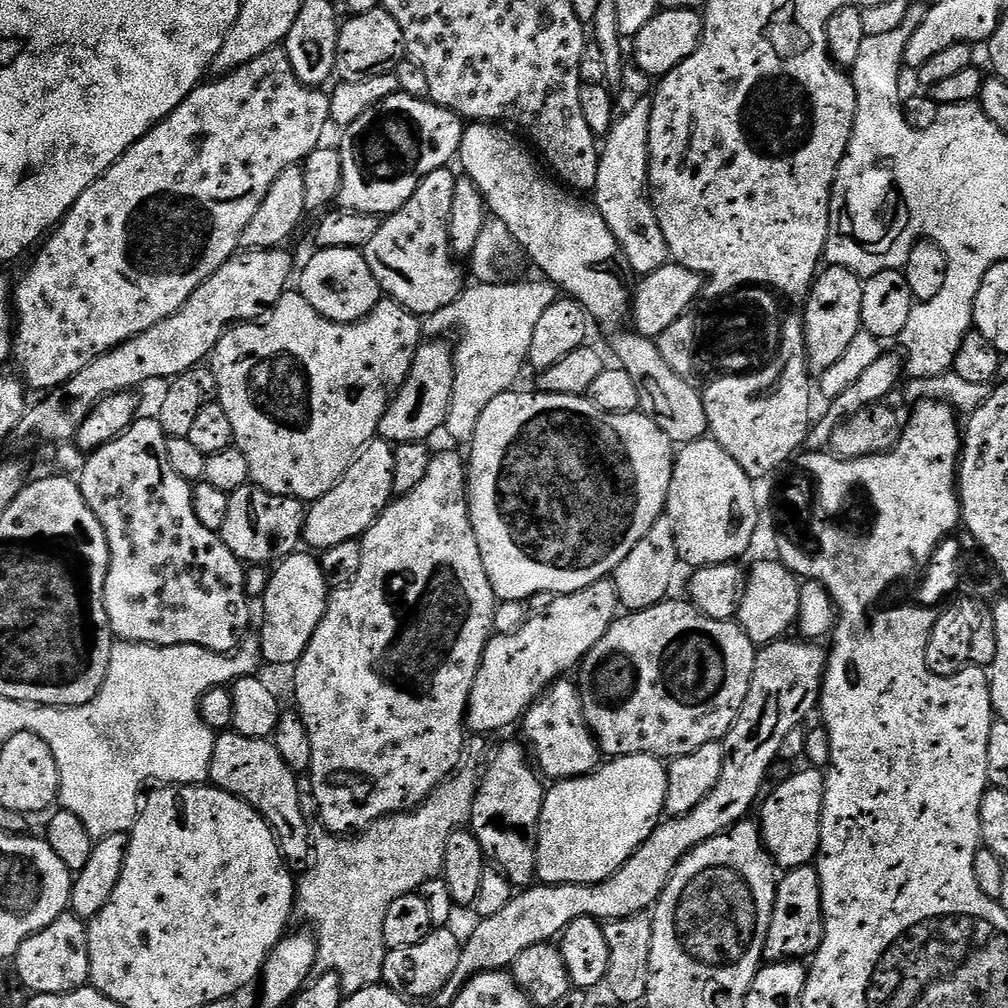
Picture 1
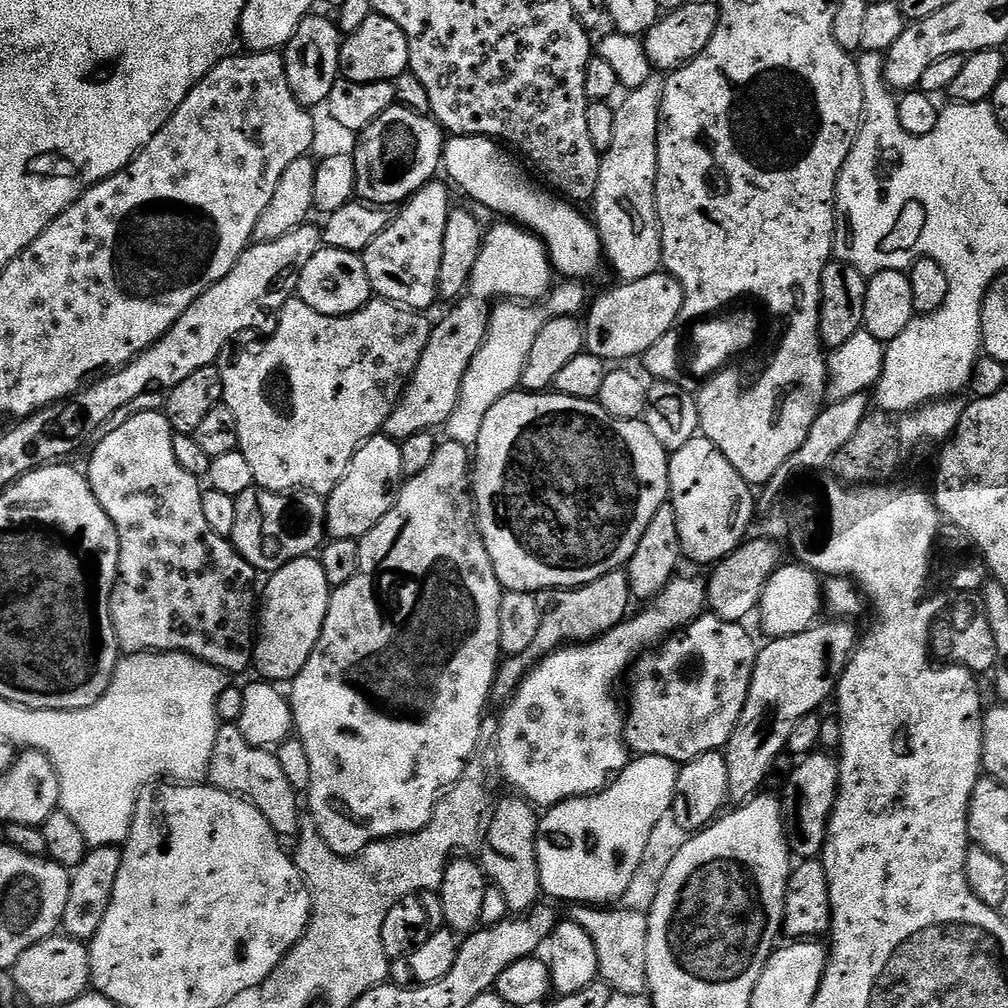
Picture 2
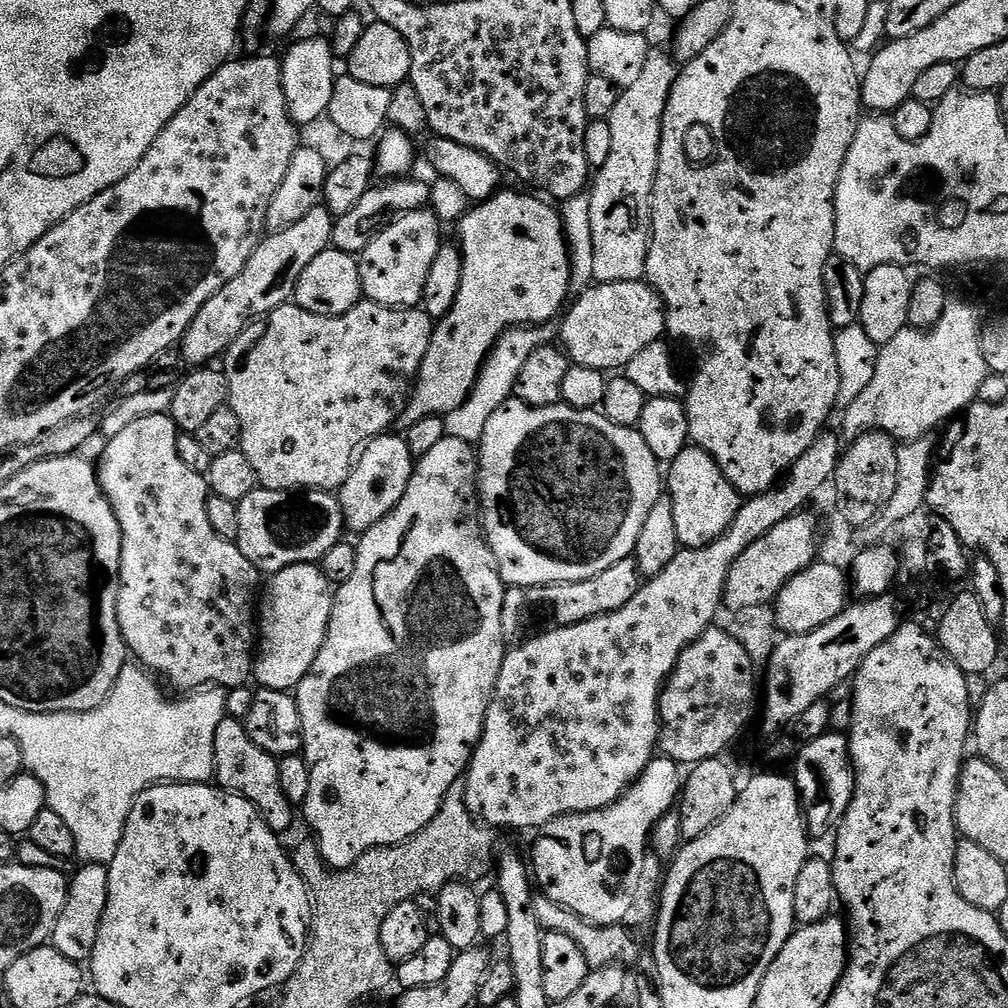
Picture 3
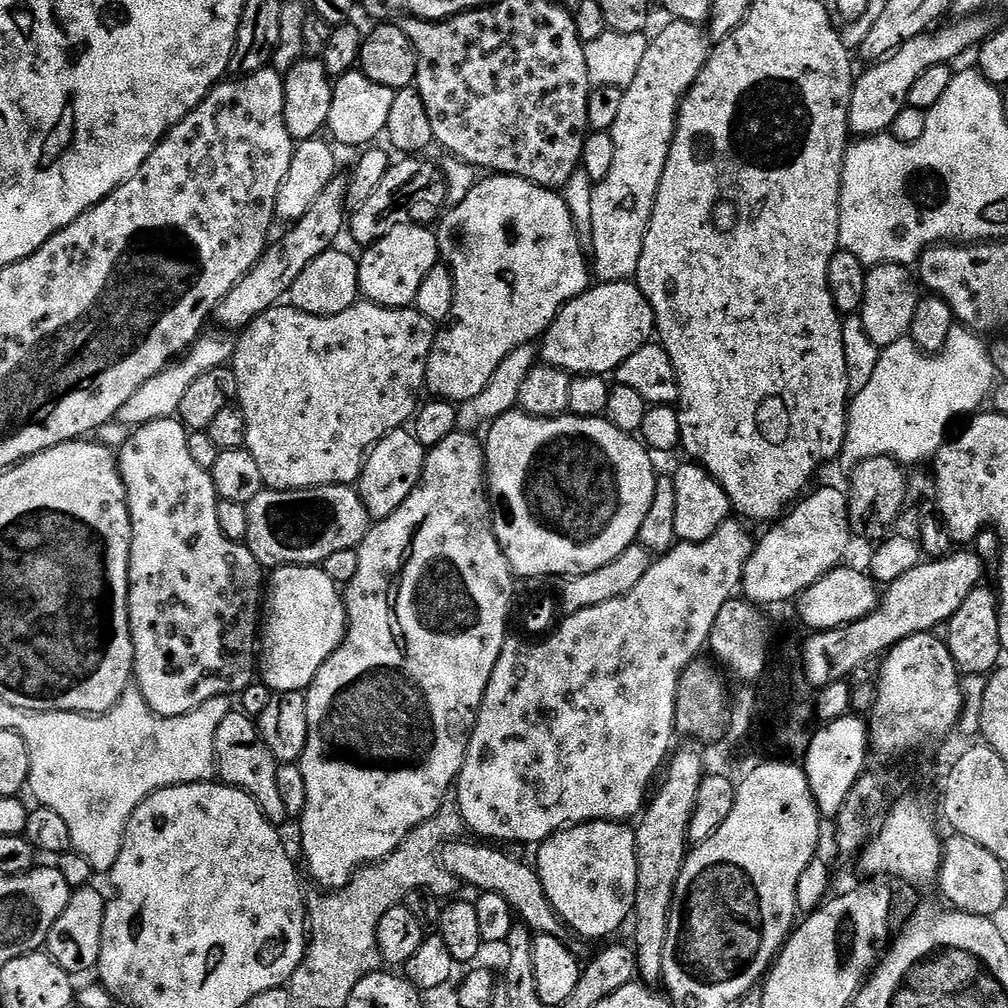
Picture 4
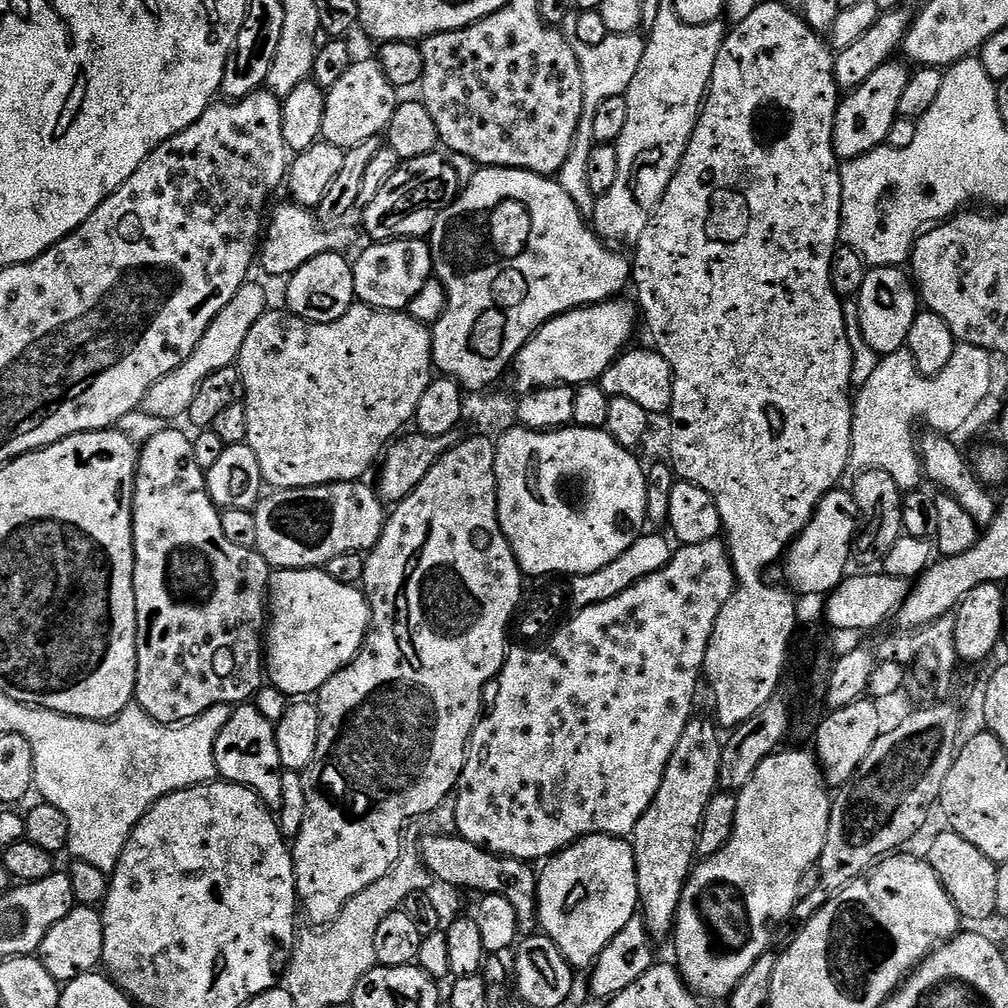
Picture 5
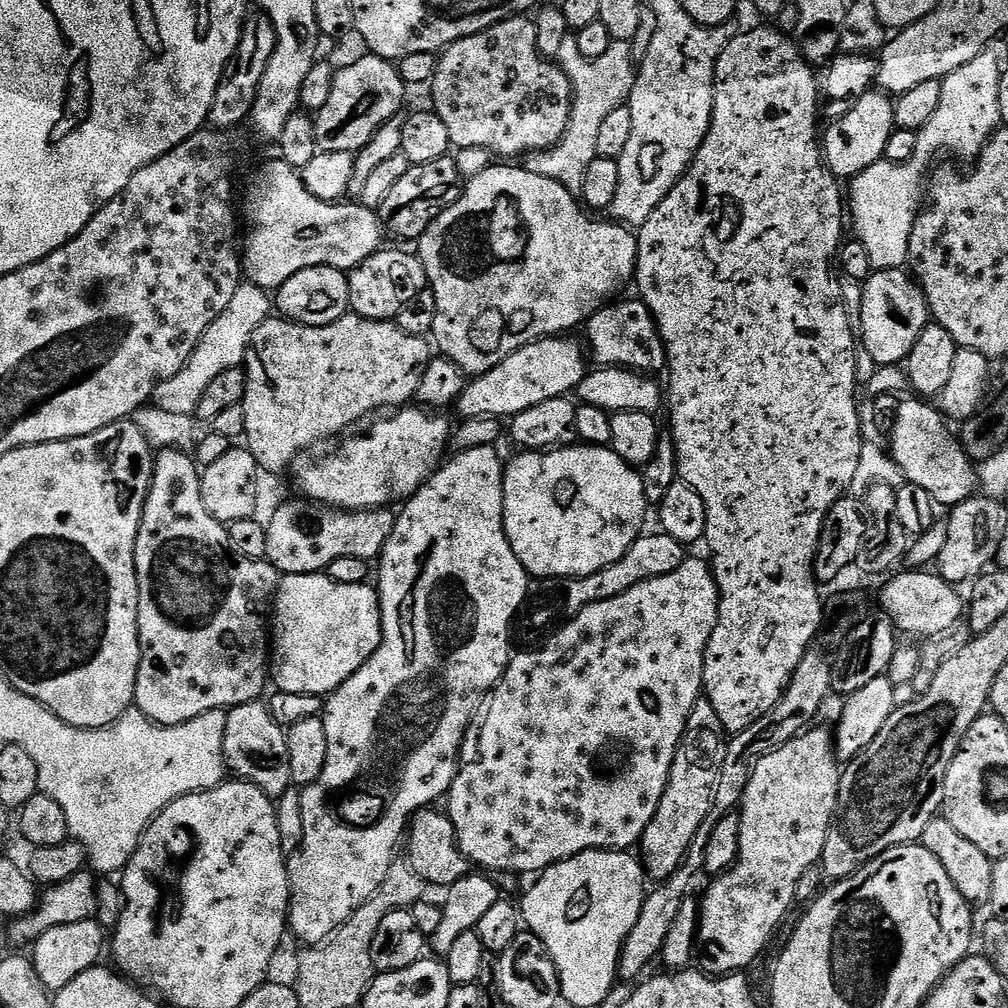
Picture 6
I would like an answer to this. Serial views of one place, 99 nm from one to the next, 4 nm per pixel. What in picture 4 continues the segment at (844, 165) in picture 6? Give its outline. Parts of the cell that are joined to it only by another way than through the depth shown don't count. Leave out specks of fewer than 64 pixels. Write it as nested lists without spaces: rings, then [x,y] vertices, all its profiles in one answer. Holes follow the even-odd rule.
[[[984,14],[966,16],[957,19],[957,24],[945,23],[945,28],[937,27],[929,30],[923,36],[910,38],[902,46],[898,46],[896,52],[891,52],[884,60],[877,60],[864,73],[855,77],[852,85],[852,97],[850,98],[850,110],[848,111],[848,127],[851,135],[856,138],[865,136],[879,136],[887,133],[892,127],[894,118],[902,114],[902,110],[908,107],[908,95],[914,86],[914,82],[930,66],[939,64],[951,65],[952,60],[959,58],[963,52],[975,49],[984,43],[994,31],[994,24],[988,21]]]

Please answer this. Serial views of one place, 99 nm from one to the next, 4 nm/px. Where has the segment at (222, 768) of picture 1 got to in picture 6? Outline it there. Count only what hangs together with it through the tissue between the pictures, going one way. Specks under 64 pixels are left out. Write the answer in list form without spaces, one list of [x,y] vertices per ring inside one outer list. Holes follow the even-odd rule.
[[[251,700],[239,704],[237,708],[227,709],[226,734],[224,735],[224,763],[229,773],[235,774],[239,779],[258,786],[267,796],[278,798],[287,788],[293,787],[290,774],[290,750],[288,749],[288,733],[278,722],[274,722],[272,712],[267,703],[260,700]]]

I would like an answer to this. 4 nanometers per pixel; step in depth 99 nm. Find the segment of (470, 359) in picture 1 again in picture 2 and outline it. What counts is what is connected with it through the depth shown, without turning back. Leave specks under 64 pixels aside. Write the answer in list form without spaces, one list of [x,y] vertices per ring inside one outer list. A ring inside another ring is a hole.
[[[568,278],[560,283],[553,287],[542,303],[500,302],[491,309],[484,341],[478,352],[474,354],[462,378],[458,406],[454,406],[454,414],[450,414],[448,419],[447,439],[459,444],[475,446],[478,442],[478,434],[482,434],[482,422],[486,422],[486,414],[490,414],[494,402],[506,398],[520,388],[522,370],[530,358],[534,338],[538,338],[538,330],[542,330],[542,326],[546,326],[546,322],[554,318],[579,317],[585,311],[584,288],[580,285],[583,283],[576,278]]]

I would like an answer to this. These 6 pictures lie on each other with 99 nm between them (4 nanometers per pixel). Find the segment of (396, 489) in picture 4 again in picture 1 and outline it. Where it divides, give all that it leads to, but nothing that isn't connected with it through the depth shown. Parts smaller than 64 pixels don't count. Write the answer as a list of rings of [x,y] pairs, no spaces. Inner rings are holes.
[[[379,438],[373,440],[348,467],[348,473],[326,495],[311,501],[304,518],[302,537],[303,543],[309,544],[309,549],[323,550],[363,537],[369,526],[384,513],[394,499],[392,491],[395,453],[395,447],[388,441]]]

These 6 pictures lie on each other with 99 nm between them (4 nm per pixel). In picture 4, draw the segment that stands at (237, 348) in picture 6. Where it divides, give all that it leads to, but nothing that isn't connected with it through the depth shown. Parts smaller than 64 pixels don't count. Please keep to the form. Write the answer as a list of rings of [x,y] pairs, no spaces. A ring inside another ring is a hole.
[[[220,334],[224,336],[208,336],[201,335],[200,339],[183,353],[175,362],[162,369],[158,374],[154,374],[154,378],[149,378],[143,386],[138,386],[137,392],[126,402],[126,406],[122,406],[118,420],[131,426],[139,426],[141,424],[149,424],[150,422],[158,422],[159,420],[173,419],[179,413],[182,406],[182,397],[186,395],[186,389],[194,383],[194,378],[198,378],[202,374],[206,374],[215,368],[225,367],[236,354],[236,340],[231,335]]]

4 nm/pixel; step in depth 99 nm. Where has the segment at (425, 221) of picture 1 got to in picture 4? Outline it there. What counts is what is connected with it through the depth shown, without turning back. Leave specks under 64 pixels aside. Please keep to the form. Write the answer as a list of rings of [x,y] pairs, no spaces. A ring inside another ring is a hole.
[[[403,224],[394,226],[378,242],[367,245],[359,253],[358,282],[365,301],[380,304],[383,308],[407,308],[415,305],[418,286],[422,278],[434,270],[441,259],[440,247],[435,231],[422,224]]]

